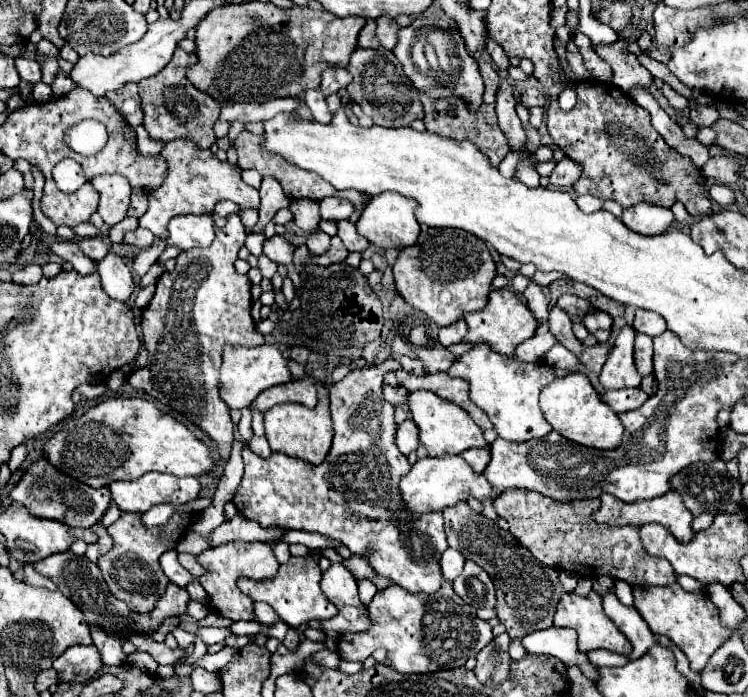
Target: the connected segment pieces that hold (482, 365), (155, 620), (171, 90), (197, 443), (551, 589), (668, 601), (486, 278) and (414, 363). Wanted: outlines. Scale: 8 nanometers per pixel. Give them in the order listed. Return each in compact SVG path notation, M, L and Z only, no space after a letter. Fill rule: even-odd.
M476 343L468 353L460 355L452 367L448 369L450 377L462 377L470 383L472 391L470 391L470 399L490 417L490 421L494 423L494 429L498 433L498 437L506 439L506 441L528 441L532 437L544 437L552 431L552 427L548 425L548 421L544 419L540 407L538 407L538 395L542 391L542 387L546 387L552 379L554 379L554 371L552 367L544 361L538 363L526 363L526 361L518 361L516 357L508 357L508 355L500 355L496 351L492 351L488 345L484 343Z
M72 551L50 555L50 557L42 559L42 561L36 561L34 567L36 567L38 573L42 573L44 577L52 579L58 585L58 589L62 591L62 595L66 595L84 613L84 621L90 627L92 625L100 627L108 635L120 637L122 643L128 641L130 633L146 633L146 635L154 633L162 625L164 619L174 617L174 615L182 615L186 611L186 603L190 601L186 589L182 589L182 587L178 587L174 583L168 583L166 593L156 601L154 611L150 611L150 613L138 613L138 611L130 609L124 601L120 601L118 597L114 597L108 591L108 585L102 579L102 571L100 571L100 567L96 563L88 561L86 557L74 555Z
M178 47L170 63L158 75L138 83L138 91L142 97L142 109L144 109L144 127L154 141L168 143L174 139L188 139L198 149L210 149L216 141L212 127L220 115L220 105L210 95L204 95L202 91L198 91L186 79L184 71L192 63L196 63L196 55L186 53L184 49Z
M140 397L106 399L84 415L68 417L64 427L46 443L44 453L60 471L94 489L106 487L112 481L138 479L148 471L198 477L216 469L206 443L152 401Z
M458 503L442 511L446 521L446 537L452 549L458 549L466 559L478 563L494 581L496 587L496 611L500 623L512 639L520 639L532 631L548 629L560 597L566 593L554 567L542 565L510 531L500 529L492 519L476 513L468 503Z
M678 583L672 587L632 587L634 609L644 617L650 631L656 635L666 635L676 643L690 661L692 671L700 673L716 647L732 637L732 631L722 625L718 607L710 601L708 593L688 593Z
M424 229L414 247L402 249L394 267L396 291L414 309L426 313L438 327L446 327L462 319L466 311L484 309L492 279L496 277L496 263L488 245L472 233L462 229Z
M392 353L392 359L396 359L404 369L408 369L410 373L414 373L414 375L424 375L424 367L422 367L422 363L418 361L418 359L410 359L410 357L404 357L404 355L396 355L396 353Z

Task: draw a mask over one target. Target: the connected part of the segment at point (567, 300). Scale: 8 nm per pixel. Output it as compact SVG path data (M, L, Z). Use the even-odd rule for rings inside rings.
M562 295L556 305L560 305L564 311L568 311L568 315L572 315L572 317L582 317L590 311L590 303L576 295Z

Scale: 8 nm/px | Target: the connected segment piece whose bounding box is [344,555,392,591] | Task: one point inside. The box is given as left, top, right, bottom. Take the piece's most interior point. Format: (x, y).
(360, 568)

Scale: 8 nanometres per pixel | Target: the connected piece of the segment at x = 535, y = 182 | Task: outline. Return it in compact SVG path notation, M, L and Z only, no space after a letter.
M520 163L518 171L516 171L516 179L520 179L524 185L528 187L538 187L540 185L540 175L536 173L536 169L530 163Z

